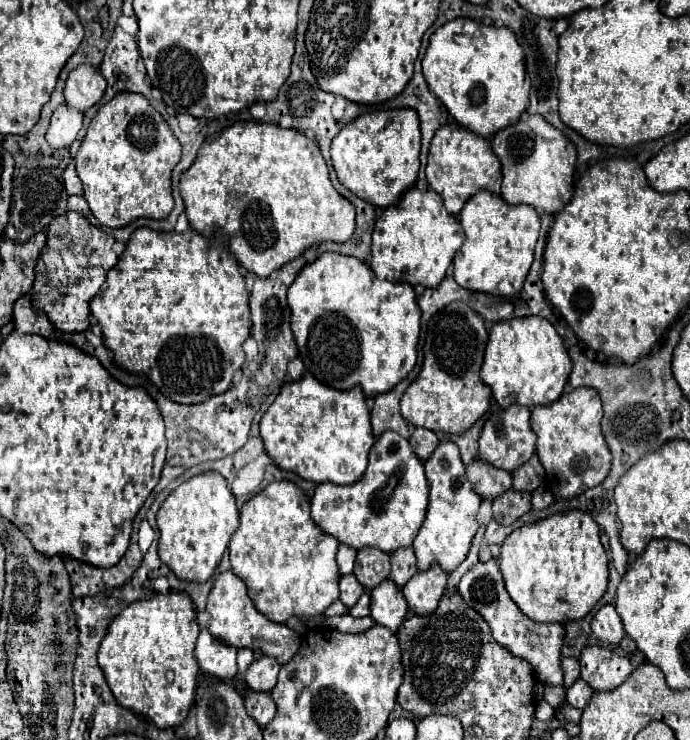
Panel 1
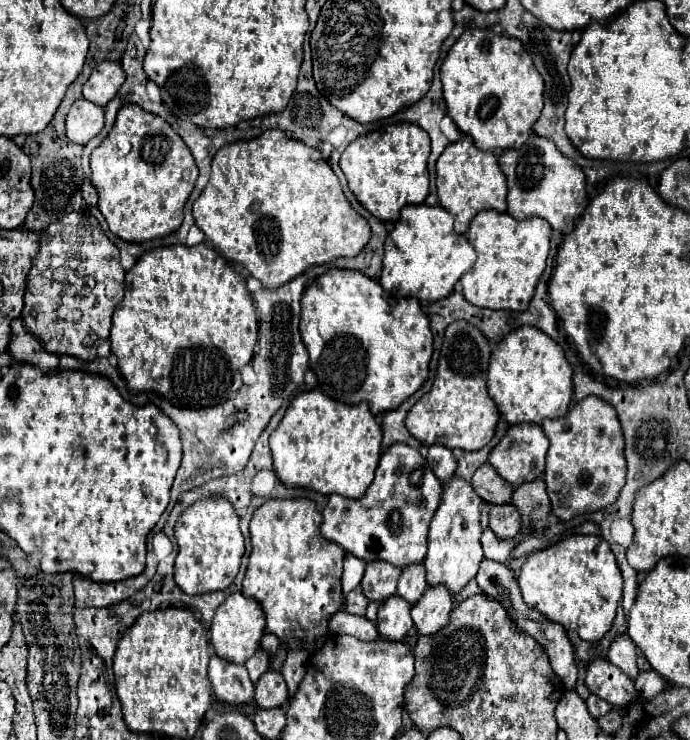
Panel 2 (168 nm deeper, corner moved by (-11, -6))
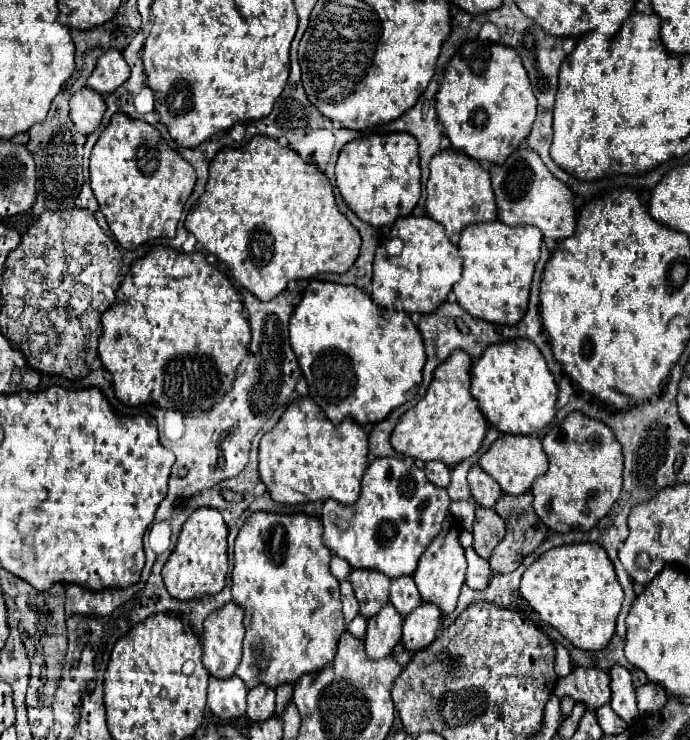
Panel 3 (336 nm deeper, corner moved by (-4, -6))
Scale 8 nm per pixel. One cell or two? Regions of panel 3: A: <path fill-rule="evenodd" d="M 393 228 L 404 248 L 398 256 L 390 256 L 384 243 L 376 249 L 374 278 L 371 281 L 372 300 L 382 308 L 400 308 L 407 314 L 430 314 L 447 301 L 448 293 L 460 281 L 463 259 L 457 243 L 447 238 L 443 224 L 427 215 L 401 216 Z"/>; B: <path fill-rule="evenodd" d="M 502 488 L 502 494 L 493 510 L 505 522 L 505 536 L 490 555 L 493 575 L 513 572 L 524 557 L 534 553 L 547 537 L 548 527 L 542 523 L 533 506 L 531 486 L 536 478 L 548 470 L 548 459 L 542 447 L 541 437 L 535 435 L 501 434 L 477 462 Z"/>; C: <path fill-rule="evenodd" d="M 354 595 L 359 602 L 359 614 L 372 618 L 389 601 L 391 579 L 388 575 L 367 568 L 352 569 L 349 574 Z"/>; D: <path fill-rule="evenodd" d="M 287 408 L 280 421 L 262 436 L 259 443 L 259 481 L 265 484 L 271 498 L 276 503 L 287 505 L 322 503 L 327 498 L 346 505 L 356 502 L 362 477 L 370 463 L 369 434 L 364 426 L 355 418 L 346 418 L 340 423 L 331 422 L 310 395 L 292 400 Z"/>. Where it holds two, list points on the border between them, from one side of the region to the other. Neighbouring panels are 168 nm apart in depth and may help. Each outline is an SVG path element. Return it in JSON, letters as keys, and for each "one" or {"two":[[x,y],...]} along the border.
{"A":"one","B":{"two":[[530,491],[526,490],[516,495],[514,493],[503,493]]},"C":"one","D":"one"}

